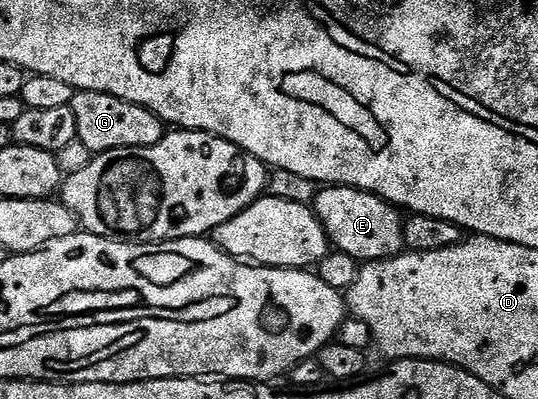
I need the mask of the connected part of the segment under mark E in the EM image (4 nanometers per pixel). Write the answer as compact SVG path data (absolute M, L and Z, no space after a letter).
M324 185L317 190L314 210L329 244L335 250L354 257L361 264L389 259L405 250L405 216L401 208L392 206L374 193L357 187Z

